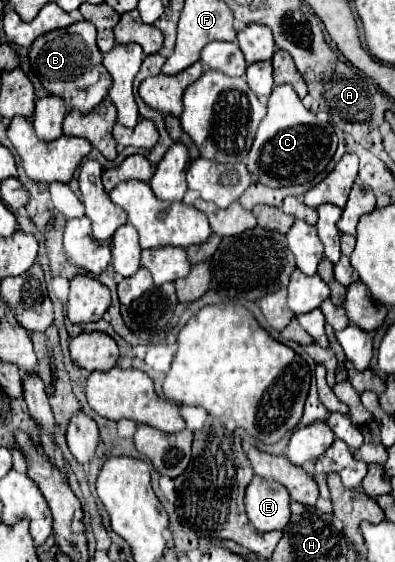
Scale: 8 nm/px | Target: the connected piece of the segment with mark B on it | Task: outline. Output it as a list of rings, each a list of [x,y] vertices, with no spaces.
[[[88,21],[50,31],[34,41],[30,49],[30,65],[48,93],[62,97],[80,113],[90,113],[112,87],[112,77],[102,65],[102,53],[96,45],[96,29]]]

